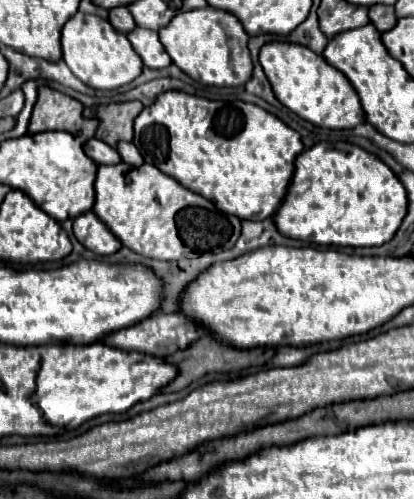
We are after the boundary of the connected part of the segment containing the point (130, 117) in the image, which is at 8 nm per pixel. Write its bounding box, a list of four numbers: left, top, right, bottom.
[95,100,143,146]

